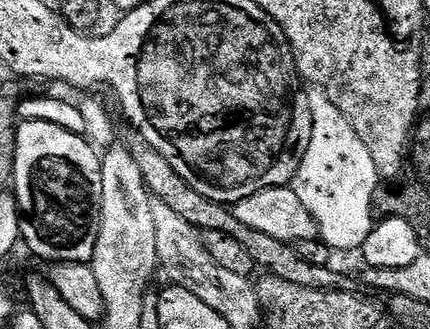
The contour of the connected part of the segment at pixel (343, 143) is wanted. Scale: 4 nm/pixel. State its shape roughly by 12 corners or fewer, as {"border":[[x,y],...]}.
{"border":[[308,90],[294,189],[319,241],[370,236],[374,160],[326,92]]}

